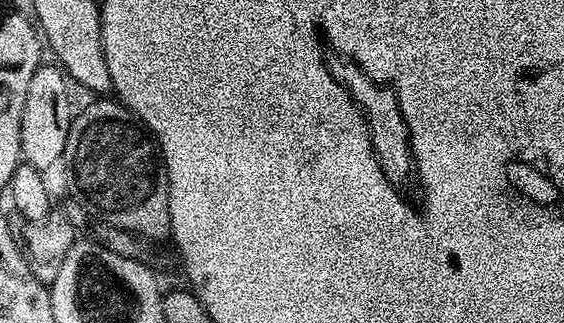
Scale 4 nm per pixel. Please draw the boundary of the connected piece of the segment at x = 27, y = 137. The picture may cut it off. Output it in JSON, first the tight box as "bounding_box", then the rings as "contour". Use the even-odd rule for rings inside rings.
{"bounding_box":[21,62,73,170],"contour":[[[44,62],[29,81],[29,94],[25,98],[25,114],[21,118],[22,159],[40,170],[48,170],[60,163],[69,138],[73,111],[67,97],[67,84],[62,67]],[[64,80],[64,81],[63,81]],[[67,83],[67,84],[66,84]]]}

